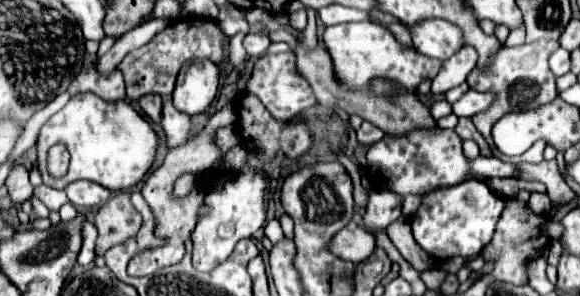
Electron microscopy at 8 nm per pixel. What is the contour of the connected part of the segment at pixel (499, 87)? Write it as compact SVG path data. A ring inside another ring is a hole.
M537 40L537 42L531 42L531 44L523 44L523 46L517 46L517 48L507 48L503 46L501 50L497 50L489 64L479 70L475 68L469 76L467 76L467 84L469 88L477 90L477 92L491 92L495 94L495 100L493 104L485 110L485 112L479 112L475 114L471 120L475 124L475 128L483 134L483 138L487 140L487 144L491 146L491 152L495 158L503 160L503 162L511 162L511 164L517 164L517 162L531 162L531 164L539 164L543 160L543 148L545 148L545 142L539 140L533 144L533 148L529 148L525 154L521 156L515 156L515 158L509 158L501 152L497 152L497 146L493 144L491 140L491 128L493 124L505 116L505 114L511 114L511 112L525 112L525 110L533 110L533 108L539 108L539 104L549 104L551 100L557 98L557 90L555 90L555 76L553 72L549 70L549 64L547 64L547 58L549 54L559 46L557 40Z

